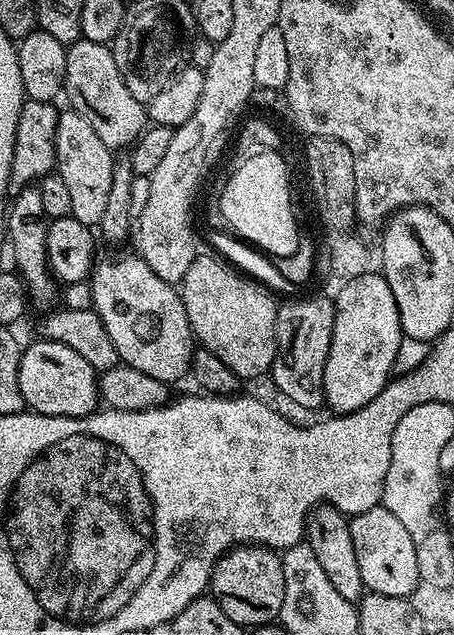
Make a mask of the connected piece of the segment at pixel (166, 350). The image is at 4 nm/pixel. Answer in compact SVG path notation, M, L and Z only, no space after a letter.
M125 251L114 252L114 257L102 256L94 264L91 308L103 319L103 327L107 327L107 335L124 364L151 375L151 379L174 383L190 372L195 352L195 338L181 294L159 279L136 252L121 252Z

